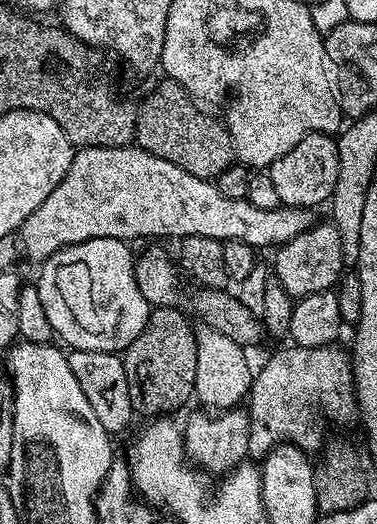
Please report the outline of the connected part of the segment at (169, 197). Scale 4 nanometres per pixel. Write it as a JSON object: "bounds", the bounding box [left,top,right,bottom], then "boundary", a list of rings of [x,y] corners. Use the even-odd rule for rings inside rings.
{"bounds":[20,146,314,262],"boundary":[[[137,146],[79,148],[68,174],[22,224],[20,237],[23,250],[35,262],[92,238],[135,242],[141,236],[204,236],[223,242],[242,240],[262,250],[269,244],[284,245],[314,227],[312,213],[310,208],[291,206],[261,209],[248,199],[228,198],[220,194],[217,183],[196,178]]]}

